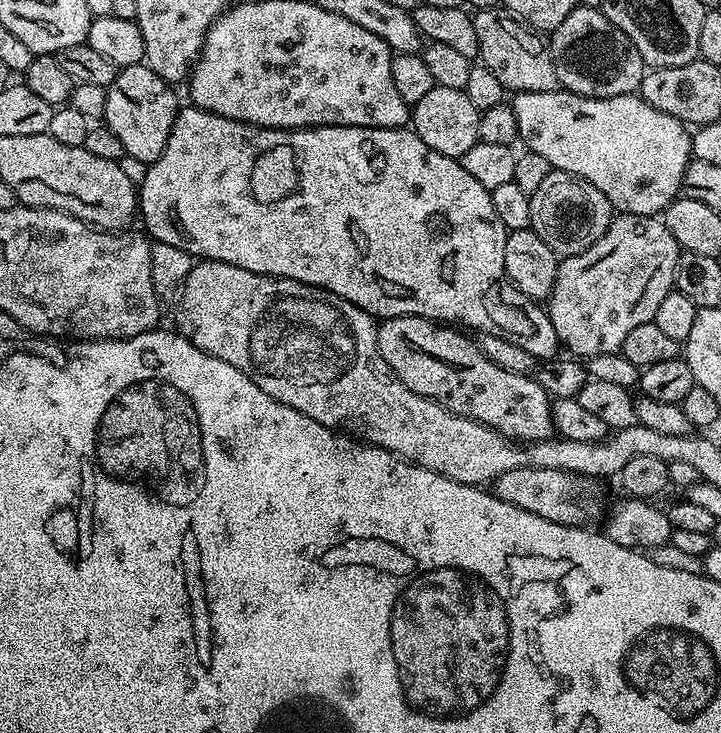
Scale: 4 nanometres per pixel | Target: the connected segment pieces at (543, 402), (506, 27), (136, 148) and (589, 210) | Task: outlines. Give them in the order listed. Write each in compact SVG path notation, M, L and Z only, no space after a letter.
M389 316L379 321L376 330L376 341L378 342L378 350L382 354L382 358L386 362L386 366L390 366L390 370L394 375L403 382L410 390L414 390L414 394L418 394L427 400L433 400L435 404L441 404L446 410L450 410L459 416L465 416L471 420L477 420L480 424L485 424L488 428L492 428L496 432L501 432L509 440L517 442L531 442L533 440L551 440L554 436L552 427L552 400L546 390L542 390L542 386L531 375L523 376L522 374L510 374L510 370L502 370L502 366L494 366L494 362L490 362L490 358L486 358L486 354L482 354L482 350L477 346L475 339L471 335L465 334L463 331L457 330L452 326L445 326L443 323L435 320L427 320L421 316Z
M503 7L476 12L472 21L478 34L479 63L485 64L509 93L554 92L561 87L552 52L539 31L529 28Z
M143 62L119 69L114 82L107 89L106 110L102 124L113 131L115 137L122 142L122 146L125 147L125 156L138 158L145 166L154 163L162 154L162 150L170 138L170 130L176 121L178 111L178 103L176 104L177 89L162 78L158 78L158 74L154 74L154 70L150 70L148 65Z
M549 170L538 190L530 193L531 229L560 258L590 250L590 246L594 246L594 242L606 234L613 215L612 203L606 194L602 194L602 190L598 190L598 186L569 172Z

